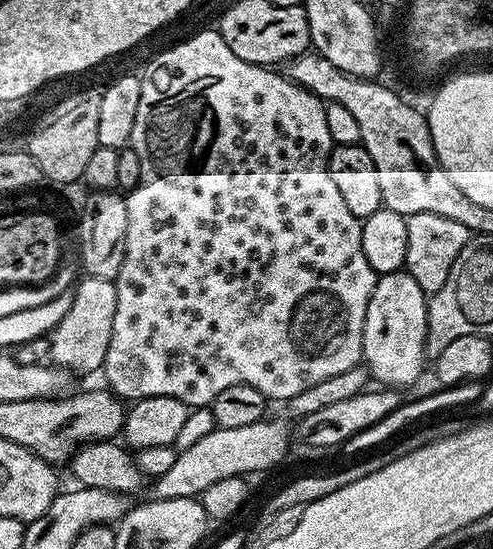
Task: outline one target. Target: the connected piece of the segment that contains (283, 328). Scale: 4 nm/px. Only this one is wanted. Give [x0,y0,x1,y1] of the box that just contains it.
[102,30,378,409]

